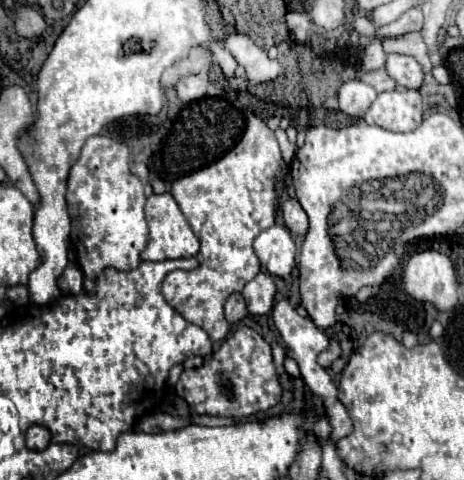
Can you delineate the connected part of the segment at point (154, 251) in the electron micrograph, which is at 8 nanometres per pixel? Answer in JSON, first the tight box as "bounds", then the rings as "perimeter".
{"bounds":[140,193,200,261],"perimeter":[[[152,193],[148,197],[148,201],[146,201],[144,213],[146,213],[148,229],[150,229],[148,245],[140,253],[140,257],[144,261],[164,261],[164,259],[178,259],[178,257],[194,257],[198,253],[200,243],[198,243],[196,235],[192,233],[192,229],[186,223],[186,219],[184,219],[178,203],[174,201],[174,197],[170,193],[162,193],[162,195]]]}

